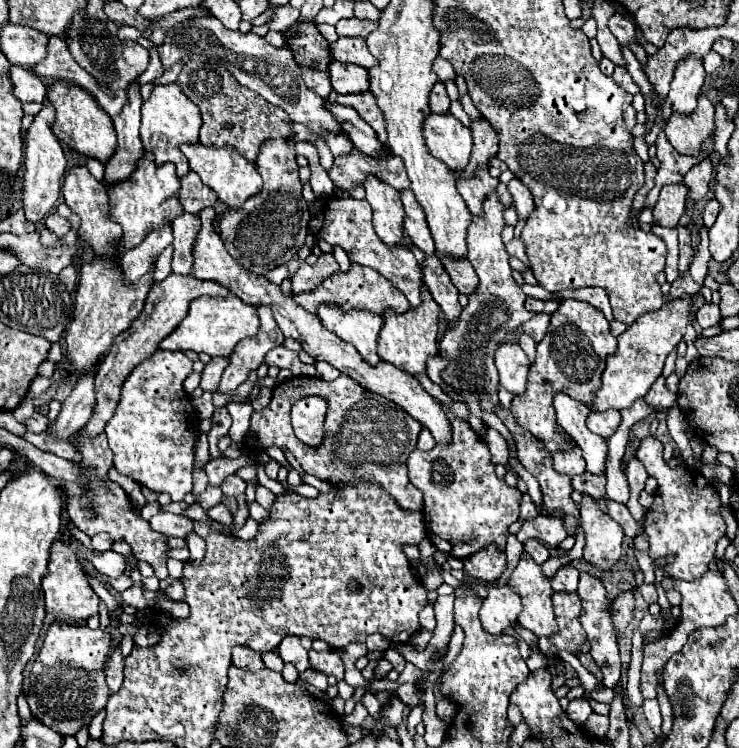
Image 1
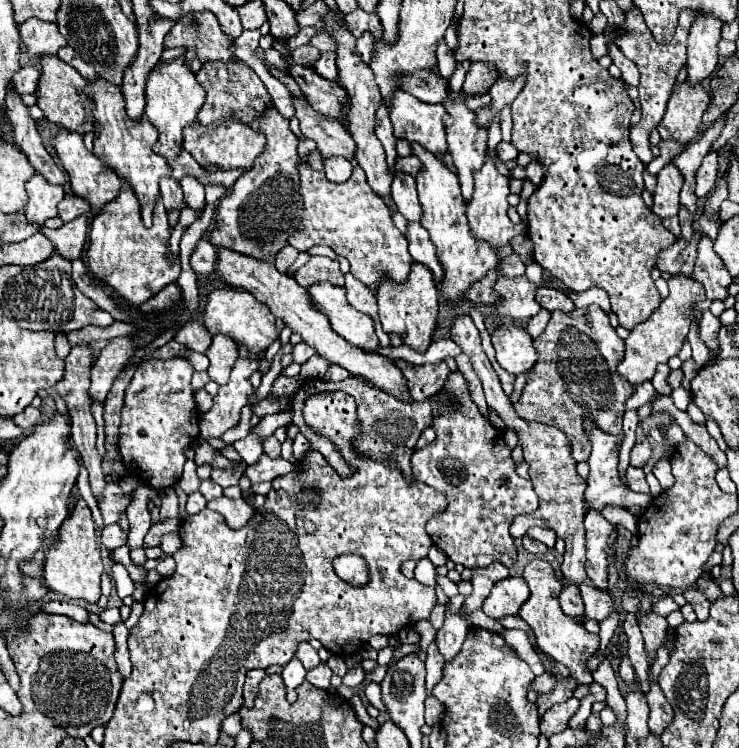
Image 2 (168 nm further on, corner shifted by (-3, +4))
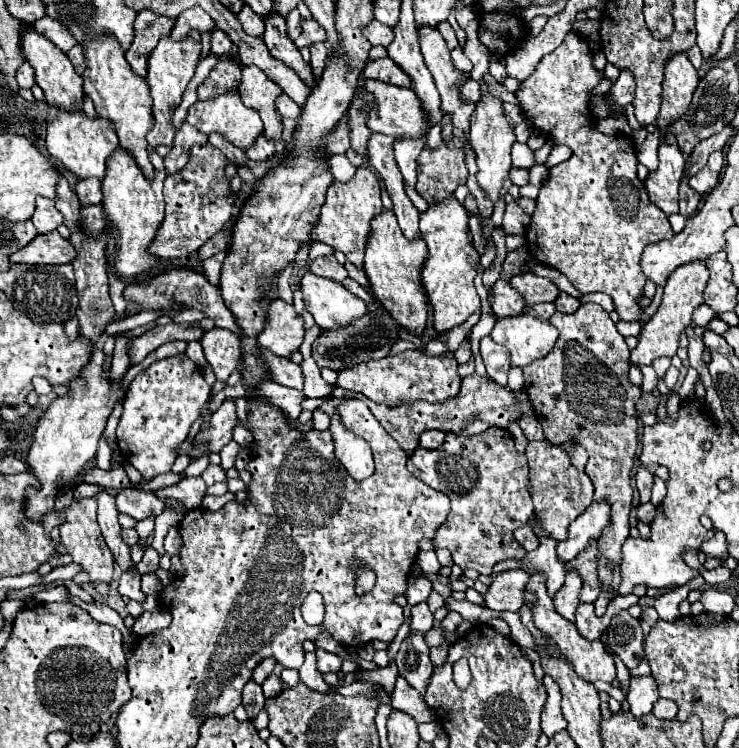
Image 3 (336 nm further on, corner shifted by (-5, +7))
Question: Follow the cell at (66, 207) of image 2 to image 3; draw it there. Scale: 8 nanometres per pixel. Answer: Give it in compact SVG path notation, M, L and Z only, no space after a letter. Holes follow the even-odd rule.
M88 179L88 181L78 181L76 185L76 195L78 195L78 201L82 207L88 207L88 205L98 205L102 201L102 181L94 181Z

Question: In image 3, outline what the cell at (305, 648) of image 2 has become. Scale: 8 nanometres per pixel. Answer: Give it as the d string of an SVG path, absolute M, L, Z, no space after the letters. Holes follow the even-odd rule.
M316 649L316 669L320 673L328 673L328 671L340 671L340 665L342 665L342 659L334 653L328 653L324 649Z

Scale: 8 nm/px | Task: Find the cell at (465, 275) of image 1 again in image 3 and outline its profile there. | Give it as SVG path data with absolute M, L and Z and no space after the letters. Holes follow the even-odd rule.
M496 281L488 291L490 291L488 295L494 315L506 317L506 315L520 315L524 311L522 295L514 291L508 281Z

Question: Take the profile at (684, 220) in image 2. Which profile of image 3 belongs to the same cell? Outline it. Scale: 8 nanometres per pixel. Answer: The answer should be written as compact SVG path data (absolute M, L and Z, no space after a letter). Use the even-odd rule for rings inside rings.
M684 179L680 185L680 215L684 217L694 215L694 211L698 209L698 203L700 203L700 195L694 193L694 189L690 189L690 185Z

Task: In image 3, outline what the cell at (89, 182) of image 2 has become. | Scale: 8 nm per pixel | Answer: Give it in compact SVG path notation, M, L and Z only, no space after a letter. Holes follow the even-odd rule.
M50 107L48 111L48 135L46 135L46 149L50 157L64 163L66 169L70 169L78 179L104 179L106 177L106 161L118 147L118 137L114 129L110 129L108 121L102 119L88 119L84 113L66 113L56 107Z

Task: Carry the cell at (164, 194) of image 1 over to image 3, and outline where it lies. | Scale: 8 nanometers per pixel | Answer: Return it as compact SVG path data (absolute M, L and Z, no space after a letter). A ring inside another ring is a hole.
M102 37L98 41L90 41L84 45L86 57L86 71L82 73L84 79L84 93L92 99L98 117L108 119L120 139L124 151L128 151L146 179L154 179L154 165L150 163L146 133L154 127L152 115L152 97L148 91L146 81L132 73L130 65L124 59L124 51L120 49L114 37Z

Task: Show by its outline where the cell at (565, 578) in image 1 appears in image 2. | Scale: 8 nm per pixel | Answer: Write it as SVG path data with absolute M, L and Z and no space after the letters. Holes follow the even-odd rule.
M566 586L564 592L560 594L560 606L562 606L562 612L570 618L574 618L576 622L584 622L586 616L584 616L584 604L580 600L580 592L578 592L578 586Z

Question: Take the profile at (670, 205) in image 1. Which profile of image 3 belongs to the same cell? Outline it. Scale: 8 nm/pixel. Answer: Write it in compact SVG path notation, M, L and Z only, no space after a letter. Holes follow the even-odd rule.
M666 137L660 141L658 149L660 167L648 175L646 191L650 201L662 209L666 215L678 213L678 187L684 177L684 163L674 137Z

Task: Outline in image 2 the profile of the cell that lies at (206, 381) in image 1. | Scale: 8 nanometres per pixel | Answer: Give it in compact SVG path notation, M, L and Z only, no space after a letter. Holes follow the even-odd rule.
M224 334L214 336L210 348L206 350L206 356L210 360L210 366L208 366L210 378L220 386L226 384L228 376L230 376L230 372L234 368L234 362L238 358L236 342L230 336L224 336Z

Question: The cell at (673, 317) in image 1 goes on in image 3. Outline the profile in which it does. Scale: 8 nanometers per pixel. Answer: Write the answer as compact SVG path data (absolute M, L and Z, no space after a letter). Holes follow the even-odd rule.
M692 261L688 265L678 267L666 281L662 303L654 317L642 325L642 333L638 337L636 349L630 353L630 365L642 367L652 365L658 357L674 357L678 349L678 339L684 333L684 329L692 323L692 311L704 301L704 287L708 281L708 269L702 261Z

